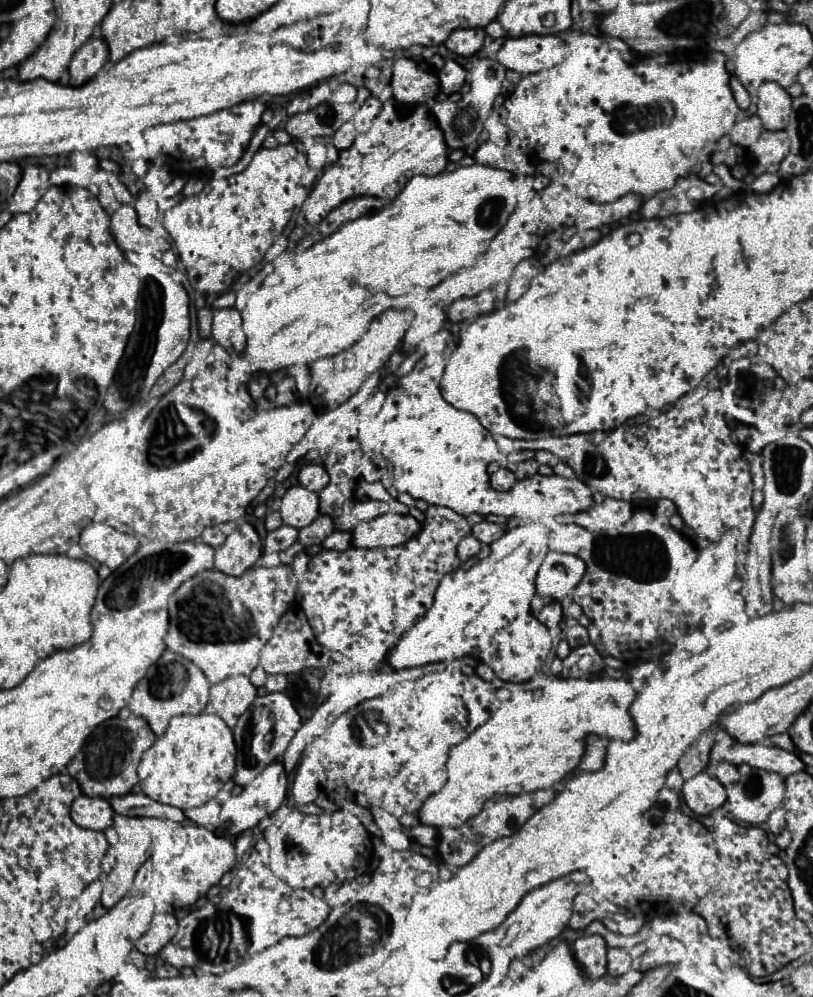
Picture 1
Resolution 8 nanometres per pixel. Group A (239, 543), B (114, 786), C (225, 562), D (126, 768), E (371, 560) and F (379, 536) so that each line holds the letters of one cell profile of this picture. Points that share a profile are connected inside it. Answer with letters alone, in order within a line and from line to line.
A C
B D
E
F

